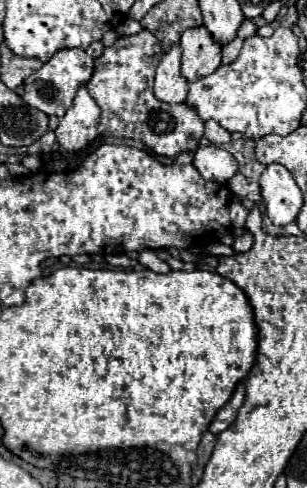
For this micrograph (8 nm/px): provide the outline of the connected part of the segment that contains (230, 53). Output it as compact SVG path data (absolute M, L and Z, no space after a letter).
M235 38L235 40L229 42L227 46L223 46L223 50L221 50L221 62L223 62L223 64L231 64L231 62L239 56L241 46L243 46L243 40L241 40L241 38Z

